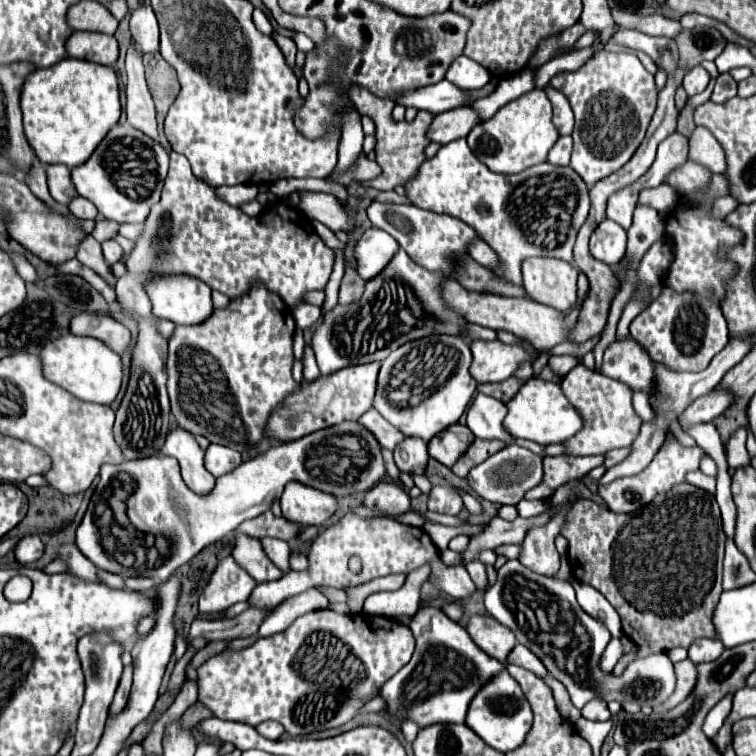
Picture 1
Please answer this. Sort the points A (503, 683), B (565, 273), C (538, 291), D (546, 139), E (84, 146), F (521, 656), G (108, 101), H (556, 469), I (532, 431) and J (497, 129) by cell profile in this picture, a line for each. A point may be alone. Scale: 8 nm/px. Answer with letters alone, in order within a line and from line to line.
A
B C
D J
E G
F
H
I

